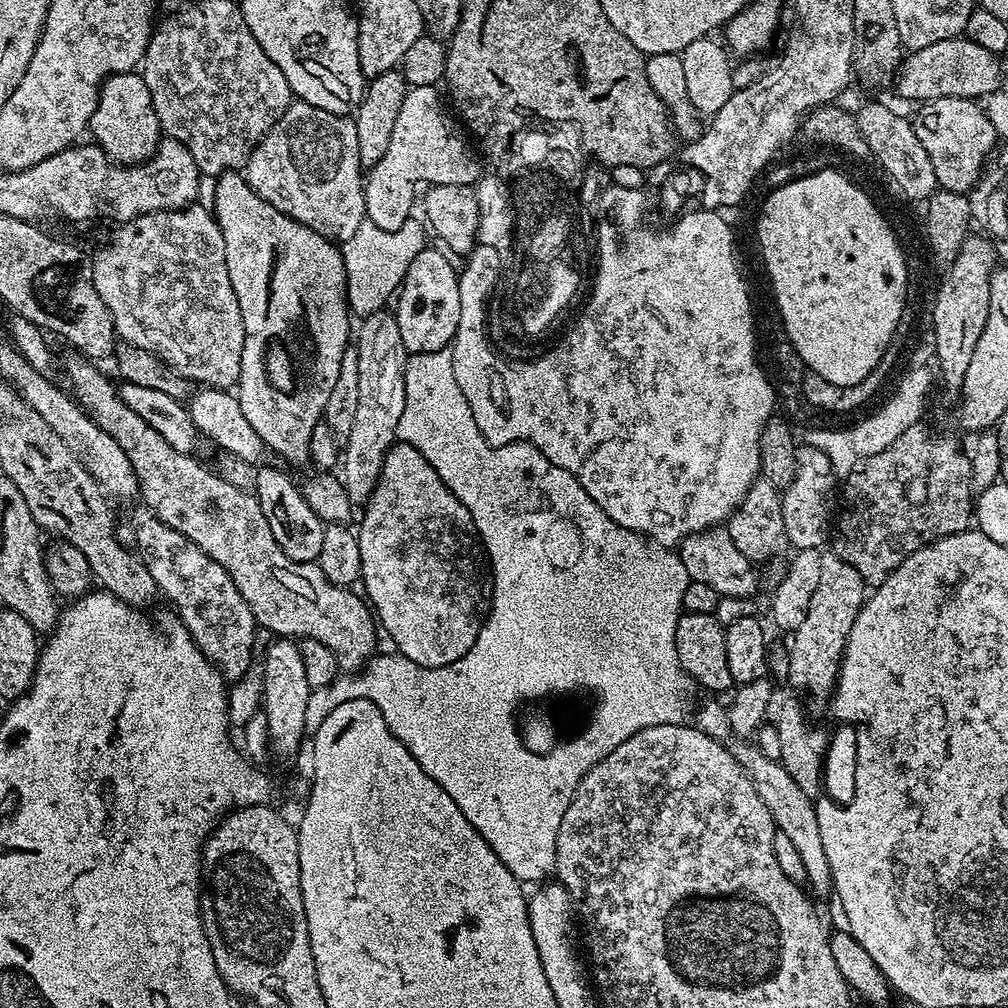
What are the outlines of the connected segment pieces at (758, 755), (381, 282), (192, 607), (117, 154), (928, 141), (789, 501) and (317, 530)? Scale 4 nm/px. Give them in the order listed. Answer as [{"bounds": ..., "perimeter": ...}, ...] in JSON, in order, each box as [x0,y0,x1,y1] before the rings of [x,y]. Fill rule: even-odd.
[{"bounds":[731,742,834,897],"perimeter":[[[736,742],[731,745],[732,757],[738,761],[745,770],[748,771],[748,777],[754,782],[754,790],[758,790],[758,798],[762,798],[762,802],[766,802],[766,810],[770,810],[770,818],[776,823],[779,835],[790,838],[790,843],[798,850],[798,858],[802,858],[802,866],[806,870],[807,885],[812,886],[811,891],[817,897],[831,897],[834,889],[832,887],[832,871],[830,870],[830,862],[826,862],[826,849],[822,846],[822,837],[818,830],[818,814],[816,813],[816,805],[813,797],[807,796],[802,792],[798,783],[794,782],[787,770],[784,769],[780,760],[771,760],[766,758],[760,749],[752,742]]]},{"bounds":[341,218,427,318],"perimeter":[[[409,218],[394,231],[384,231],[366,220],[352,238],[343,241],[341,252],[347,276],[348,307],[355,317],[363,318],[381,311],[403,283],[410,262],[427,247],[427,229],[417,220]]]},{"bounds":[134,519,258,681],"perimeter":[[[147,519],[134,528],[134,548],[143,560],[146,570],[150,570],[150,578],[154,578],[159,595],[166,596],[176,607],[175,615],[179,623],[183,624],[184,629],[192,635],[205,658],[220,669],[225,681],[242,679],[252,664],[252,647],[256,644],[256,632],[258,633],[256,619],[250,606],[246,606],[246,598],[238,594],[238,586],[234,586],[230,574],[226,574],[226,570],[222,570],[222,566],[218,566],[214,558],[210,558],[203,550],[195,546],[190,538],[166,526],[161,520]]]},{"bounds":[90,71,162,166],"perimeter":[[[139,71],[120,72],[117,76],[109,76],[101,84],[100,97],[92,115],[90,136],[107,156],[125,166],[142,164],[156,153],[162,131],[158,114],[154,110],[154,102],[151,101],[150,90]]]},{"bounds":[914,98,997,194],"perimeter":[[[938,98],[917,107],[920,109],[914,115],[916,133],[934,166],[936,182],[941,189],[965,194],[971,192],[997,147],[994,126],[990,126],[987,111],[978,105],[976,100],[966,98]]]},{"bounds":[782,445,840,549],"perimeter":[[[812,445],[799,447],[796,452],[795,480],[782,494],[785,532],[793,549],[821,549],[825,540],[827,543],[829,526],[833,523],[838,508],[839,494],[840,482],[830,464],[830,458]]]},{"bounds":[254,467,325,564],"perimeter":[[[261,467],[256,476],[254,495],[262,506],[262,514],[266,514],[266,522],[270,522],[270,531],[274,534],[274,542],[282,546],[286,558],[294,562],[311,564],[318,558],[318,550],[322,550],[322,534],[325,521],[307,505],[301,492],[301,485],[291,480],[280,468]]]}]

